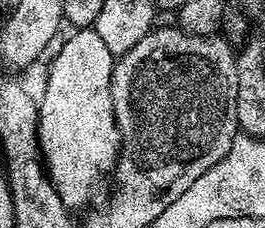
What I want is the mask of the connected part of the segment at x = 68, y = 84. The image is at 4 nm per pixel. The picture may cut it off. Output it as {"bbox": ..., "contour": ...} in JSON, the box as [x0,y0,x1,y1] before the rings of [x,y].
{"bbox":[38,26,119,210],"contour":[[[88,26],[72,31],[72,36],[64,42],[59,48],[59,53],[55,56],[55,61],[51,64],[51,69],[47,72],[47,85],[43,88],[43,100],[38,101],[39,106],[39,150],[45,161],[47,174],[51,178],[51,183],[55,185],[57,194],[61,198],[61,202],[68,210],[76,210],[75,208],[83,208],[86,204],[91,204],[103,192],[103,179],[112,175],[115,167],[115,161],[119,158],[119,127],[115,124],[115,103],[111,97],[111,79],[113,78],[113,70],[115,69],[116,57],[112,56],[109,46],[105,46],[105,42],[101,42],[101,38],[95,33],[94,27]]]}

